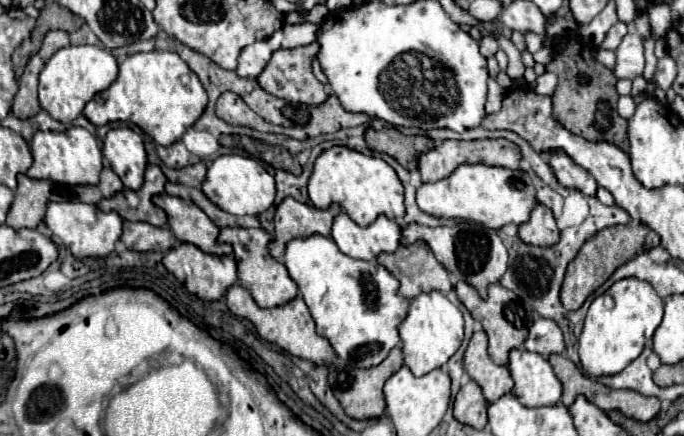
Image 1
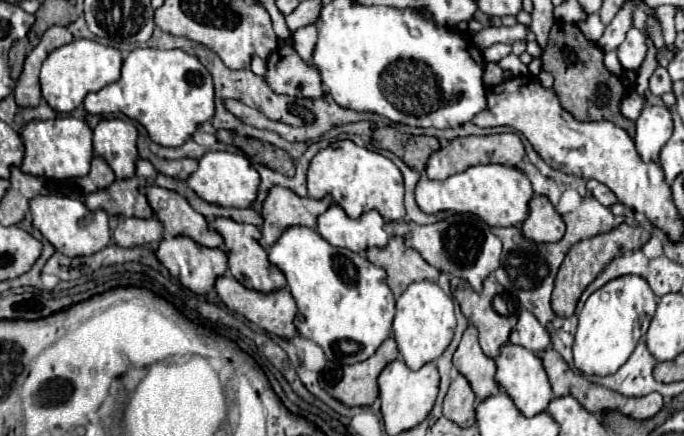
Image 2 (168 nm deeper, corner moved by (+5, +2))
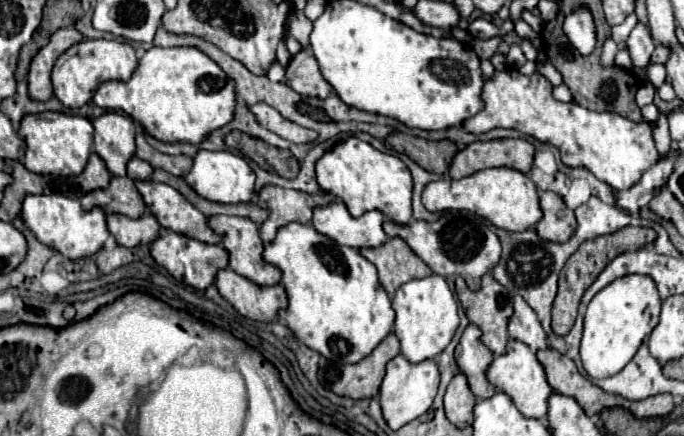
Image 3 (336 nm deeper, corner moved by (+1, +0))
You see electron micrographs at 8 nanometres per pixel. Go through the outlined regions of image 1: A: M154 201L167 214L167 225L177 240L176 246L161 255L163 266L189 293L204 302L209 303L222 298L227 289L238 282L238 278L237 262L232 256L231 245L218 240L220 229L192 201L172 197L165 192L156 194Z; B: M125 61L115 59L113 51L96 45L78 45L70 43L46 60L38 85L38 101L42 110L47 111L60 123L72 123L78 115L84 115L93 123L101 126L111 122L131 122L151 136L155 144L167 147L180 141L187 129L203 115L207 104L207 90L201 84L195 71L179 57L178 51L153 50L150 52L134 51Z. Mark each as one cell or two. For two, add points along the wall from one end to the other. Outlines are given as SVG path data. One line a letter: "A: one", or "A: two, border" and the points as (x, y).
A: two, border (177, 243), (180, 241), (192, 242), (211, 254), (231, 256)
B: two, border (119, 60), (117, 75), (112, 83), (99, 92), (82, 109), (82, 113)

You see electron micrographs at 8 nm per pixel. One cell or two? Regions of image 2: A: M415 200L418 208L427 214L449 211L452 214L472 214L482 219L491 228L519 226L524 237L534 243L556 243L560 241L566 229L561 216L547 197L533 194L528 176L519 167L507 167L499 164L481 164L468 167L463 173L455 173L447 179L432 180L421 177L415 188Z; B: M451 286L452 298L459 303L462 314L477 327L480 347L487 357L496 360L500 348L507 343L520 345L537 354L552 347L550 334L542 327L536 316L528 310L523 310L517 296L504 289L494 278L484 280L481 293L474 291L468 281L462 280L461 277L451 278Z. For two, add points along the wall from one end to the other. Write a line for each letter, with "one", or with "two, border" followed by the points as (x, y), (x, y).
A: two, border (533, 194), (527, 202), (527, 214), (520, 226)
B: two, border (522, 309), (509, 335), (509, 342)

